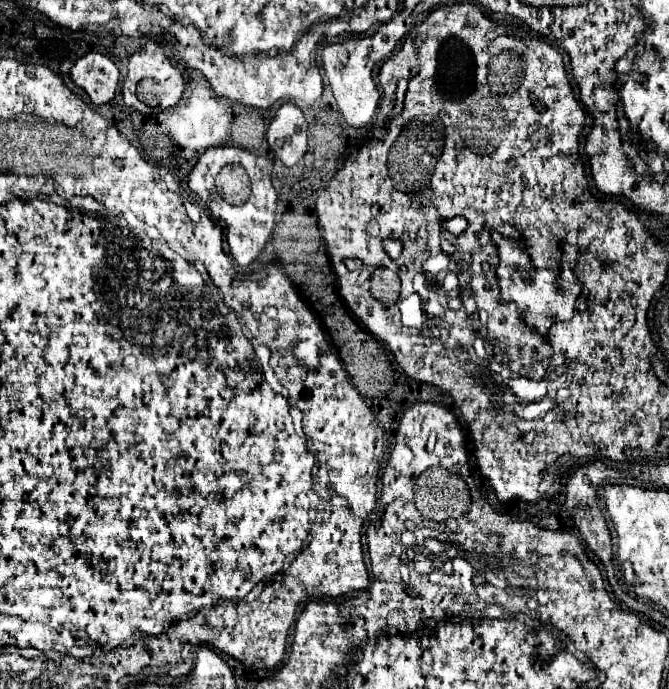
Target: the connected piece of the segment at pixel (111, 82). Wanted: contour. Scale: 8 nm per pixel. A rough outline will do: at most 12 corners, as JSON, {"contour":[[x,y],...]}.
{"contour":[[98,52],[74,64],[70,76],[96,106],[118,88],[116,64]]}

